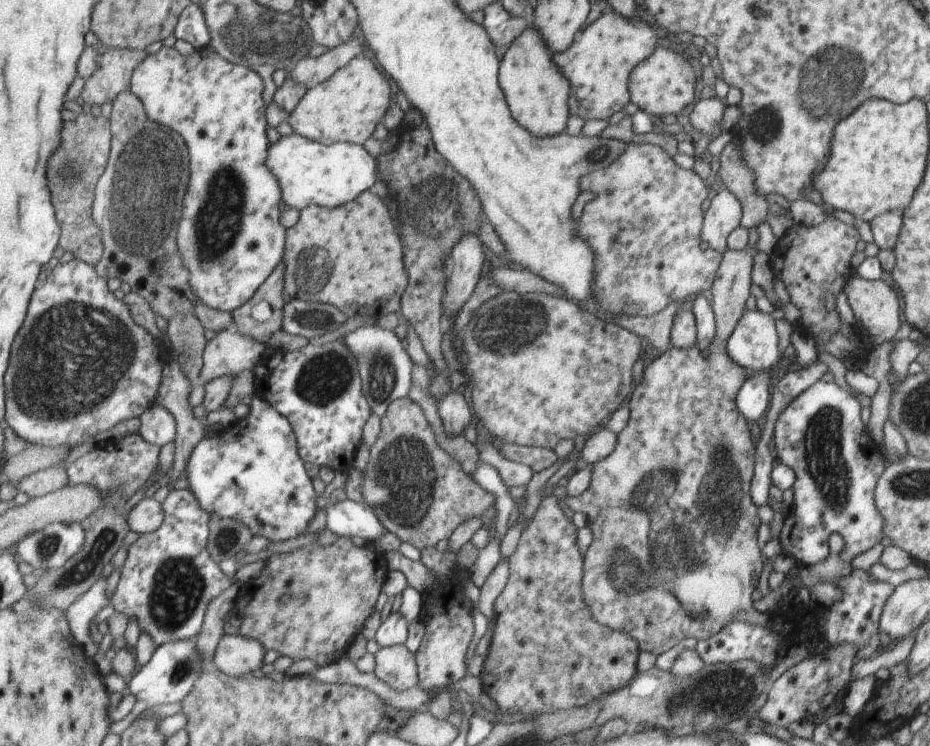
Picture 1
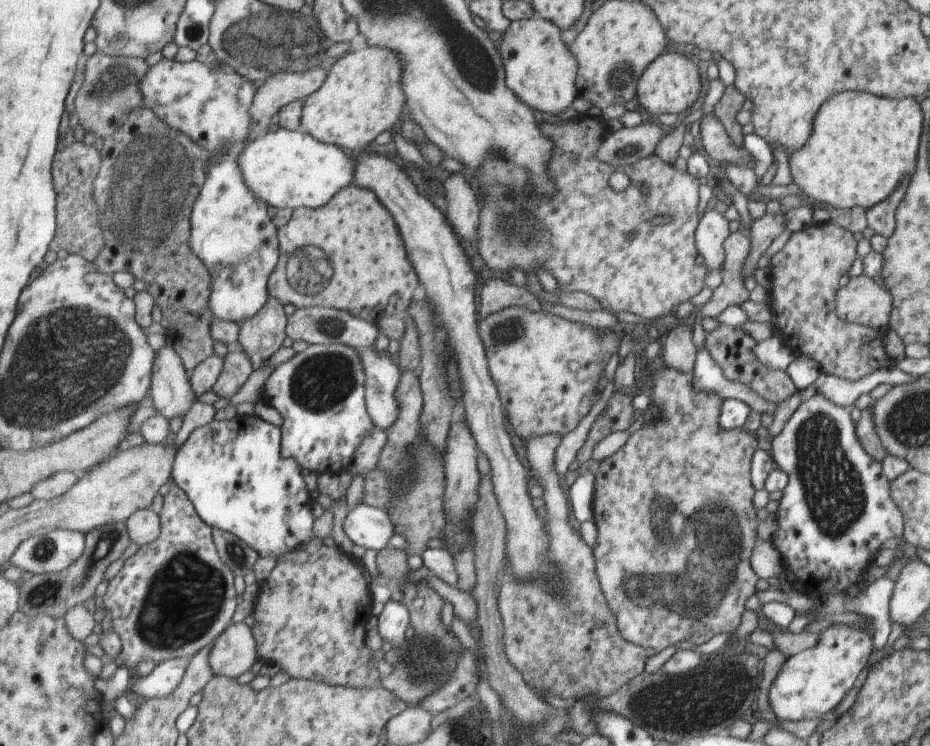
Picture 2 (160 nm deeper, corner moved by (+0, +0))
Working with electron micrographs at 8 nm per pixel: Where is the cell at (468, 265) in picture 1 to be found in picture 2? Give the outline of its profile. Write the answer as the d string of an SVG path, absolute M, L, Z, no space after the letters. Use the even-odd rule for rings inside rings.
M453 173L443 182L447 200L446 216L461 240L476 244L481 209L467 176Z

